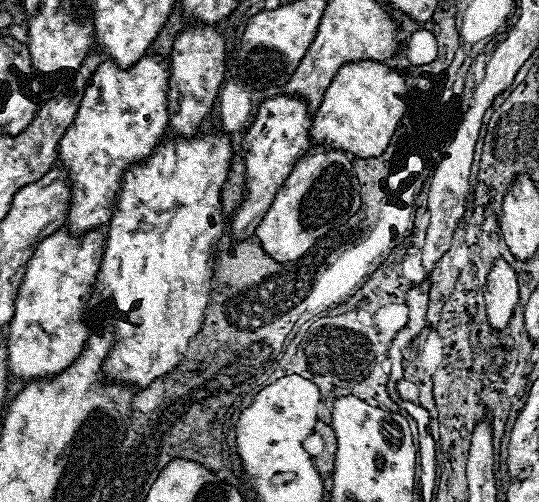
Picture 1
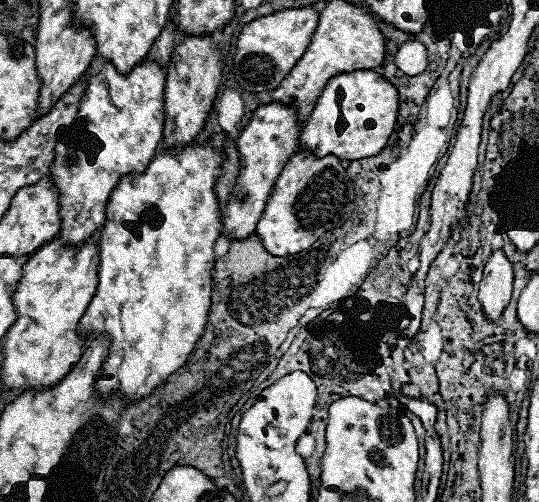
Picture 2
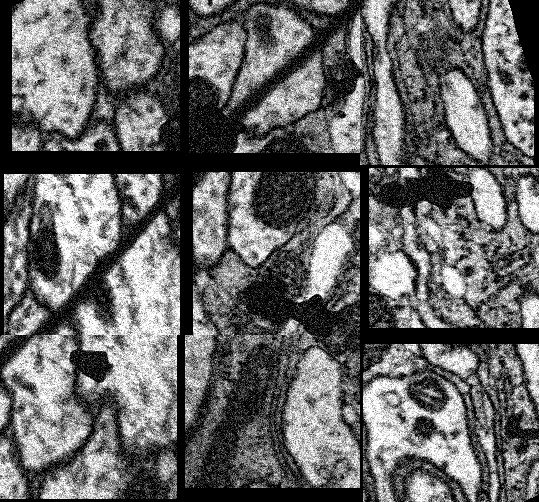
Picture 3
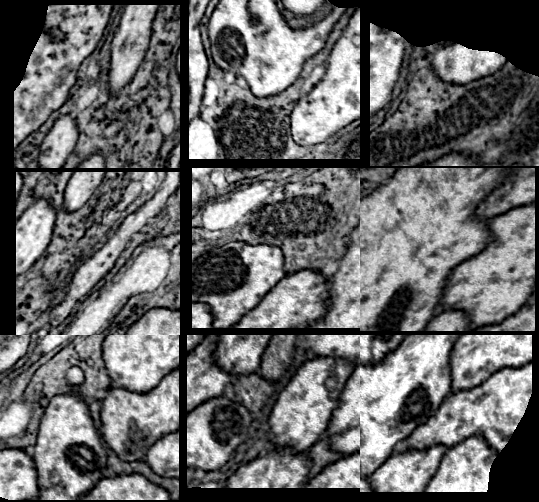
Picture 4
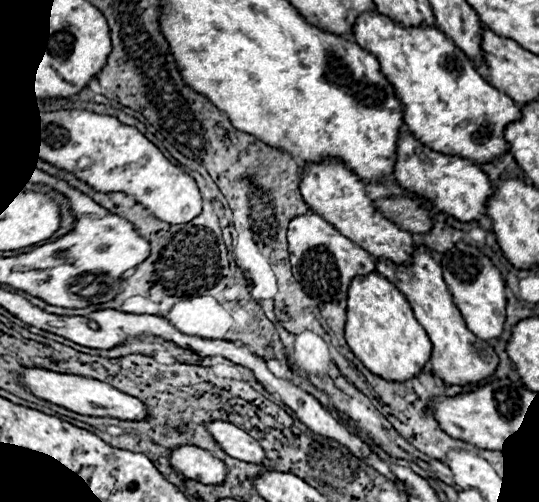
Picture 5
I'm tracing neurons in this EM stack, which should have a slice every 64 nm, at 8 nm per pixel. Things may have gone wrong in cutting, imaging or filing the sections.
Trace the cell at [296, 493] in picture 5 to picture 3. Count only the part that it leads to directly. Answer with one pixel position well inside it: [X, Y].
[467, 119]

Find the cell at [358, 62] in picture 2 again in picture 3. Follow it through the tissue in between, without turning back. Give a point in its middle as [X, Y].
[280, 40]

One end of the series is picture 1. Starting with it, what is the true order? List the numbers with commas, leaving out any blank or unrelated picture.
1, 2, 3, 4, 5

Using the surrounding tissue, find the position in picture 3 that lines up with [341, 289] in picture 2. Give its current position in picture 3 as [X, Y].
[335, 275]

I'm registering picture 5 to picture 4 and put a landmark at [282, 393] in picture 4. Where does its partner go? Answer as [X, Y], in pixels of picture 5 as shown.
[439, 212]

